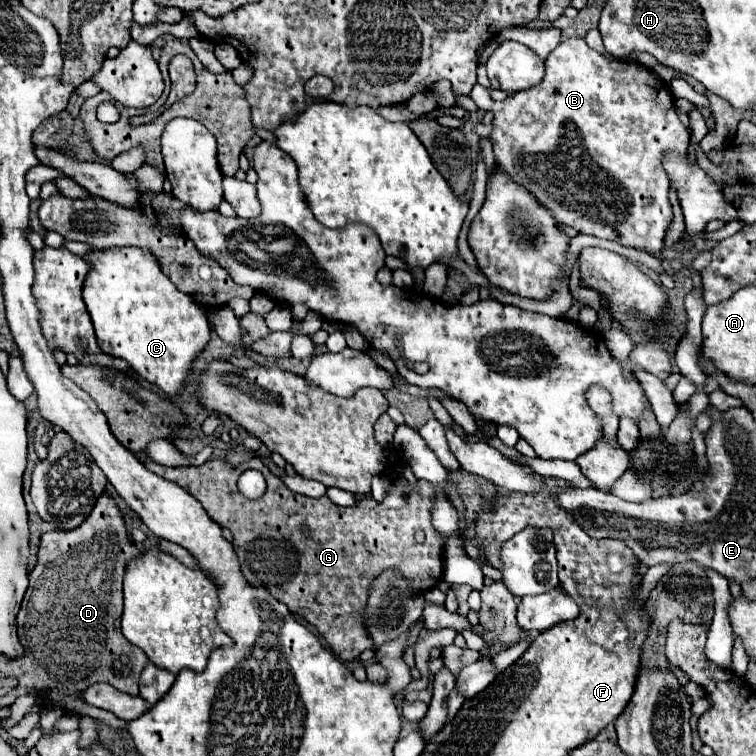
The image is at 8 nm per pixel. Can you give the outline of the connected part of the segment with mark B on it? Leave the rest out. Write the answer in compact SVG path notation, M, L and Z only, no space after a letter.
M569 37L569 39L563 39L545 59L545 65L547 65L547 71L545 71L545 77L541 81L539 87L533 87L533 89L527 89L527 91L521 91L521 93L515 93L515 95L507 95L503 101L493 101L489 95L487 95L487 89L481 87L481 85L475 85L473 91L471 91L471 99L477 103L479 109L487 111L487 113L493 113L493 123L491 123L491 143L493 143L493 153L495 153L495 161L497 161L497 167L505 173L511 175L511 179L519 185L523 185L525 189L529 189L537 201L551 211L551 215L563 223L563 225L569 225L573 227L577 233L585 233L585 235L593 235L593 237L599 237L599 239L609 239L609 241L617 241L621 245L627 245L627 247L633 247L633 249L639 249L639 251L645 251L645 253L659 253L663 249L663 239L665 239L665 233L673 221L673 209L671 209L671 203L669 203L669 177L663 169L663 159L667 153L679 153L679 155L685 155L687 153L687 147L689 147L689 131L685 129L685 125L681 123L679 115L677 115L677 107L675 107L675 99L673 99L673 93L671 89L655 79L655 73L651 69L647 69L645 65L637 63L637 61L625 61L625 59L617 59L617 57L605 57L601 55L599 51L591 49L585 39L581 37Z

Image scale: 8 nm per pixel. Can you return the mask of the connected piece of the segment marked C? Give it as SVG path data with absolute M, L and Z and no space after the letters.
M125 247L125 249L95 249L87 255L91 261L91 271L83 285L83 301L91 315L97 343L101 351L121 357L129 363L129 367L147 383L157 385L165 395L175 397L189 381L195 359L203 353L207 343L211 341L211 327L205 315L205 309L197 305L191 295L181 293L169 277L161 271L157 259L143 249Z

